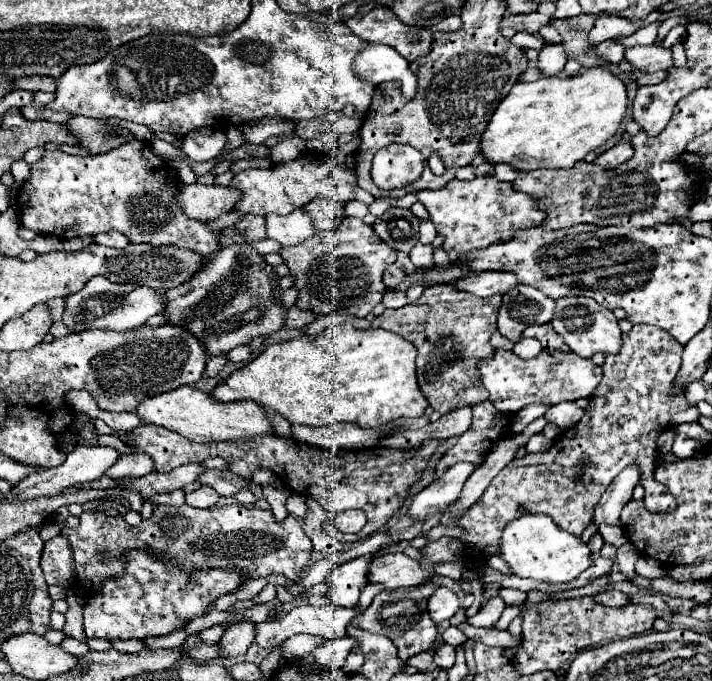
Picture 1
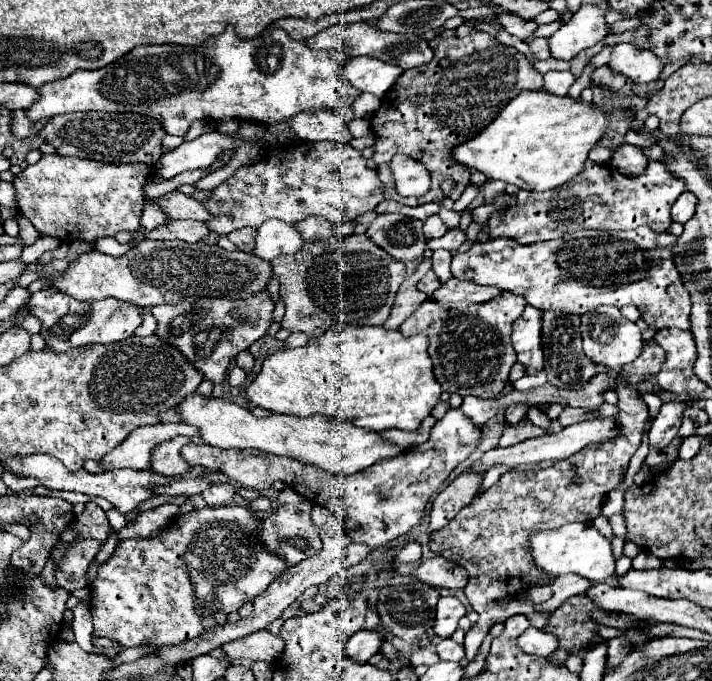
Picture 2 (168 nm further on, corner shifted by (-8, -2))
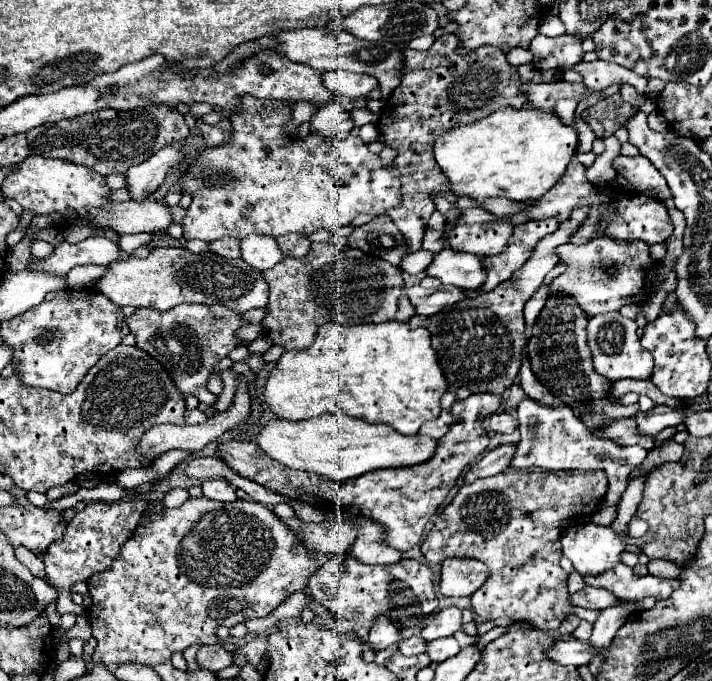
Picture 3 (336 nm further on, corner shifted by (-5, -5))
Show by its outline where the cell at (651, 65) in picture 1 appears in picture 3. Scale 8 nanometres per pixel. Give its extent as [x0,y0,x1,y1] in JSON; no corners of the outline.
[575,60,647,94]

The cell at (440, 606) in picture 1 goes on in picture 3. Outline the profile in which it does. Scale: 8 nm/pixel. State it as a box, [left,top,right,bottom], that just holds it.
[421,608,461,642]

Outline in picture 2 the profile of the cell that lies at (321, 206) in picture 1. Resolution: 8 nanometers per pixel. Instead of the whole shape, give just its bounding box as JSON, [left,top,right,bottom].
[294,217,334,241]

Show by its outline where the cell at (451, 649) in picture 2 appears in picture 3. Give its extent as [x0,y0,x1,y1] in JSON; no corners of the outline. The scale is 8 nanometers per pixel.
[427,636,459,662]

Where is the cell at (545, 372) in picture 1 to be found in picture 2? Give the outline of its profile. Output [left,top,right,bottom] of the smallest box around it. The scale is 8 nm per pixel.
[504,405,528,425]

